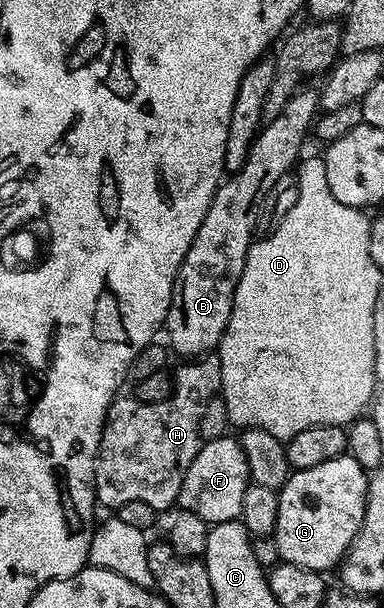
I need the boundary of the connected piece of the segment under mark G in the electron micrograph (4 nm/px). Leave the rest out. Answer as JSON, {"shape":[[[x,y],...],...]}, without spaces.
{"shape":[[[346,453],[333,457],[333,461],[321,461],[321,465],[313,465],[313,469],[292,470],[285,485],[277,492],[279,508],[273,538],[280,560],[320,573],[327,573],[330,567],[338,568],[363,524],[368,482],[368,472],[361,465],[357,465],[352,455]]]}

